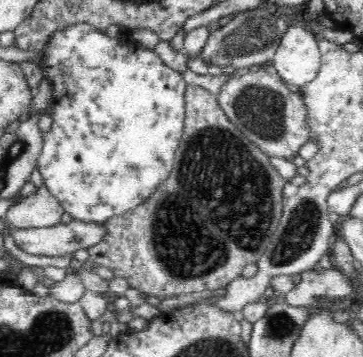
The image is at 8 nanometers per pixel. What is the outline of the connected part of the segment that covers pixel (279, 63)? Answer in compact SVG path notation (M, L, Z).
M298 22L287 24L280 35L280 43L278 43L278 48L276 48L276 52L274 52L274 56L271 59L274 62L272 71L281 80L296 86L316 78L321 58L317 43L318 37L318 35L311 33Z

